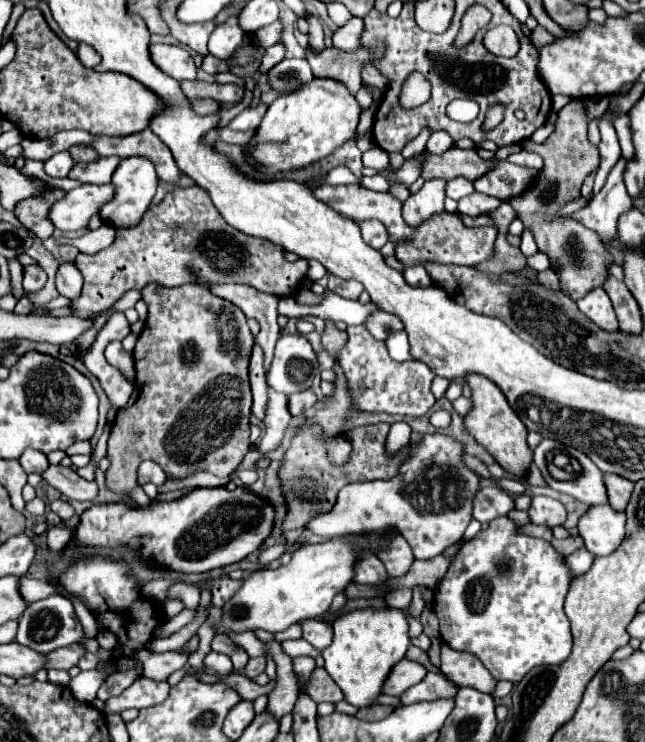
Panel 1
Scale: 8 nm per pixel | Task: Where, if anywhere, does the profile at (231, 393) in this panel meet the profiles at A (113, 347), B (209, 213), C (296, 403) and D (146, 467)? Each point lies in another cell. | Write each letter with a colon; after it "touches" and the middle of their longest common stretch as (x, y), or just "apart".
A: touches (133, 366)
B: touches (175, 286)
C: apart
D: touches (152, 461)

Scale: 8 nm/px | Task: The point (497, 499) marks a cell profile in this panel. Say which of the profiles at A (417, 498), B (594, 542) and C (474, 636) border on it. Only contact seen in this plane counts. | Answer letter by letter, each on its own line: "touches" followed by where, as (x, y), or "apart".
A: touches (473, 504)
B: apart
C: touches (497, 517)

